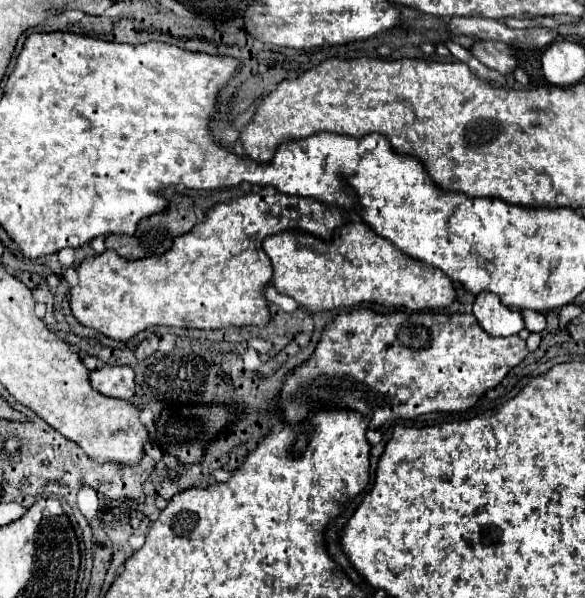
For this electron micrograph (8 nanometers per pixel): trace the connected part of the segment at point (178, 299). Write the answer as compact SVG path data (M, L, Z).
M258 191L232 203L220 203L208 211L204 223L196 225L190 233L176 237L172 249L162 257L146 257L138 261L126 261L116 251L104 251L102 255L86 257L78 265L78 285L70 289L70 309L74 317L110 339L128 341L136 333L148 329L150 325L170 325L188 329L220 329L228 325L266 325L270 313L266 309L266 299L260 289L272 279L272 265L268 255L262 251L262 241L284 229L302 229L306 233L318 235L320 239L330 239L332 231L346 221L344 211L338 207L326 207L318 201L306 197L290 197L278 191Z

